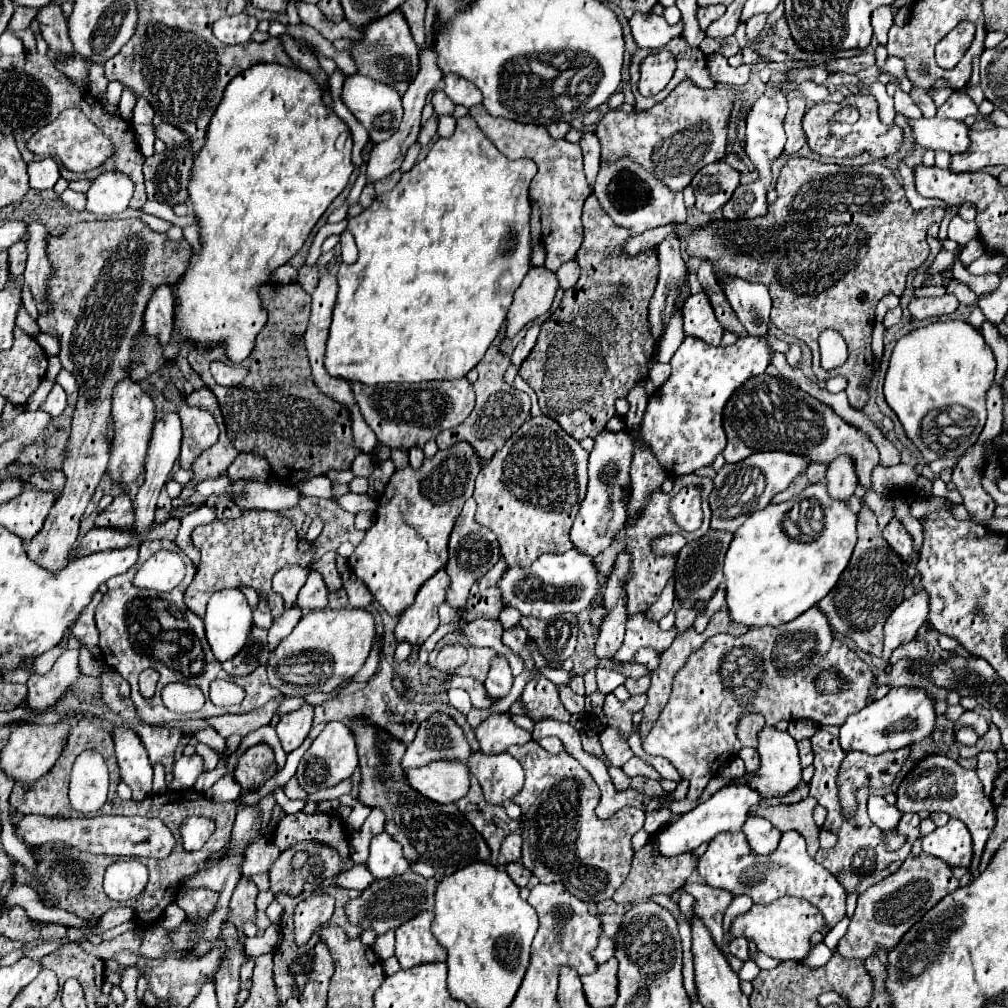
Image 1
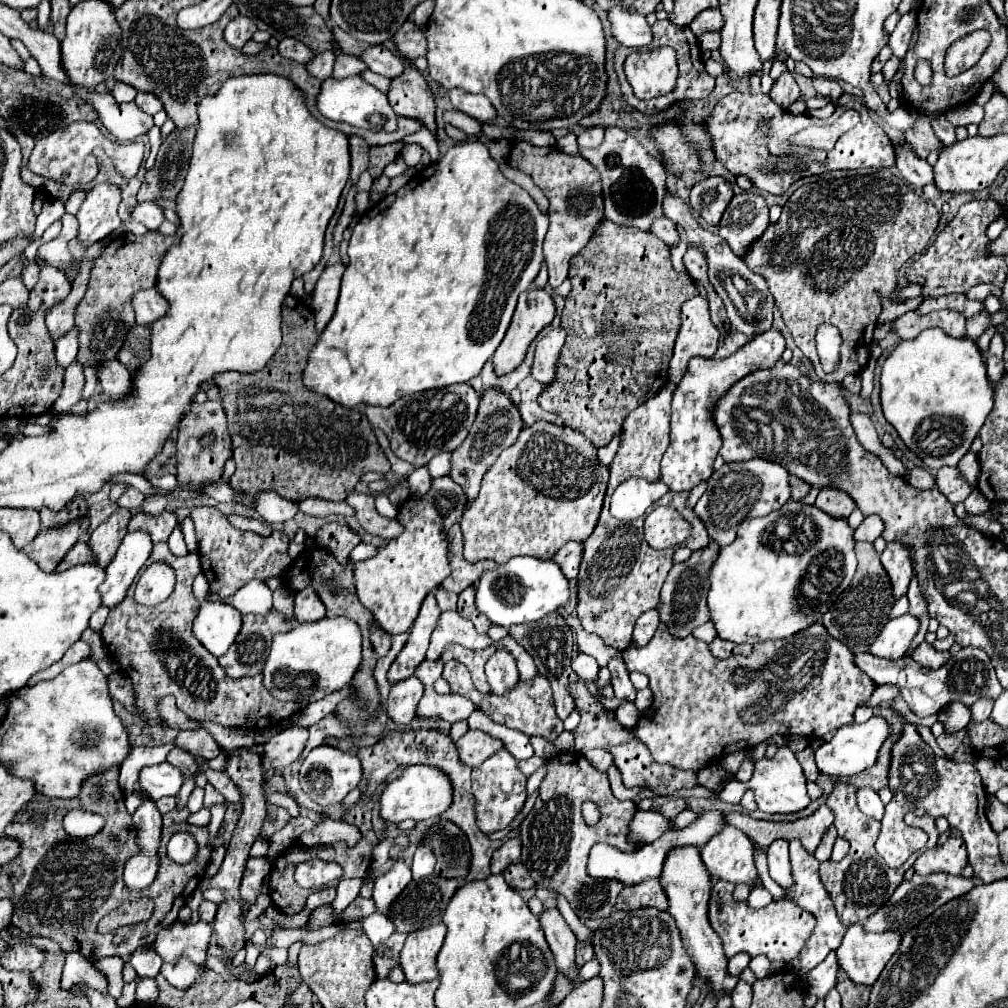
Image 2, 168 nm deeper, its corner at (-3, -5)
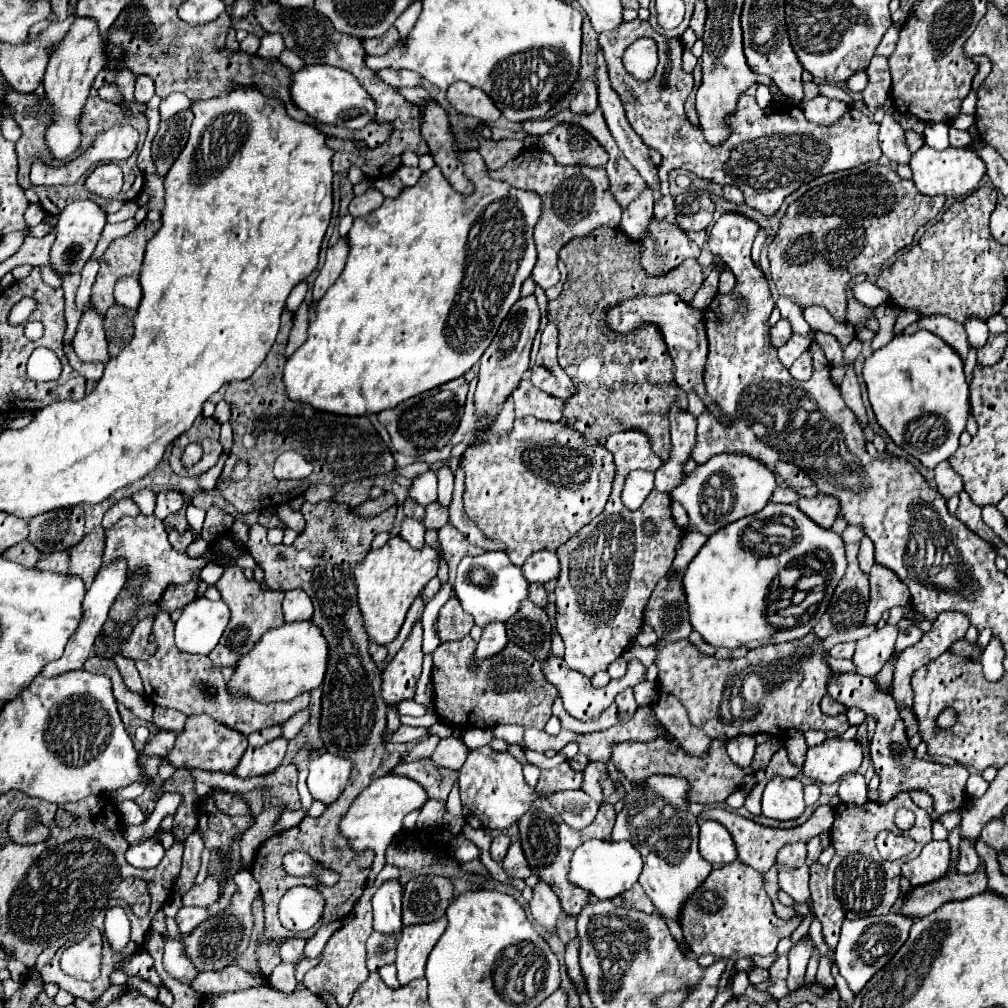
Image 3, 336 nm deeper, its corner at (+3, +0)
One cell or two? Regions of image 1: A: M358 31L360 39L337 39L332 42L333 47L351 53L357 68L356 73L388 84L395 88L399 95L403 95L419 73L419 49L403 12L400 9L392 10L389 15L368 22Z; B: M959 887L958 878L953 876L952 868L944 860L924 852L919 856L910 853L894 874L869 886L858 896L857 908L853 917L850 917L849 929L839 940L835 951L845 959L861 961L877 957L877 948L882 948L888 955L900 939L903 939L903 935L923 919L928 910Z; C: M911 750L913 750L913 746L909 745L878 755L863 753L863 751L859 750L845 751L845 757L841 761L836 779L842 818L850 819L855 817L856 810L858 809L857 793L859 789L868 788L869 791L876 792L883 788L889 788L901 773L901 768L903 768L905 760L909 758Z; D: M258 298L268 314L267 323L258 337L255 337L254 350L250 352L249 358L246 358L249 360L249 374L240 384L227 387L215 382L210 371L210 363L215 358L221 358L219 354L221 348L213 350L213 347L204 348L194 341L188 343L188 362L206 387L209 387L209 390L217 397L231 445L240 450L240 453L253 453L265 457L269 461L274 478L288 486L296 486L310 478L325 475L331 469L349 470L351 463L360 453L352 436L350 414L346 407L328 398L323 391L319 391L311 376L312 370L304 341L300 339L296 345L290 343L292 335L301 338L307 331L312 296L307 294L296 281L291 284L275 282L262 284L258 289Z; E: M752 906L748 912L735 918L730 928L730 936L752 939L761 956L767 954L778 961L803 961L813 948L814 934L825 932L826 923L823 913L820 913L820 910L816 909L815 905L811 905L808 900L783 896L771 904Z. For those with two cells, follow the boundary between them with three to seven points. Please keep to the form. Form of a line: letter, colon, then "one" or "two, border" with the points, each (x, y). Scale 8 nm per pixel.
A: one
B: one
C: one
D: one
E: one

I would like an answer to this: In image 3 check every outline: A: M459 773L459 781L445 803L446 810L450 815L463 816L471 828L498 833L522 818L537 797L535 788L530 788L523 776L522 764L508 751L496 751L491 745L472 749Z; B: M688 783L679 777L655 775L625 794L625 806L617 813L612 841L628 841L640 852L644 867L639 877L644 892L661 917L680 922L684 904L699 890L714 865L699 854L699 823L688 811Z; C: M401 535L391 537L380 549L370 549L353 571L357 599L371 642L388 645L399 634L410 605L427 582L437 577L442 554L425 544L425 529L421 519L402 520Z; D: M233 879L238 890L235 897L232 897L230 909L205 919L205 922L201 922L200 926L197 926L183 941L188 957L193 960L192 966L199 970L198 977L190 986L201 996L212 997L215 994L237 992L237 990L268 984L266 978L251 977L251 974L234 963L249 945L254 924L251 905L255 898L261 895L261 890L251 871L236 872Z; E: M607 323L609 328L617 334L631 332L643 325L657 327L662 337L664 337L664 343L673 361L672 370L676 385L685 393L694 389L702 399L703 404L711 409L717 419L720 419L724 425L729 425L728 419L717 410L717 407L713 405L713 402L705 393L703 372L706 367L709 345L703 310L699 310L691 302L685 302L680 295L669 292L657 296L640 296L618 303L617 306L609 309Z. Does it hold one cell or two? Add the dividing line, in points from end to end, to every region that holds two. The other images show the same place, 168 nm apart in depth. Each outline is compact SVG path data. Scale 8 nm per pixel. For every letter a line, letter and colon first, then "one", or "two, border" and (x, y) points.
A: two, border (457, 782), (460, 799), (463, 815)
B: one
C: two, border (400, 536), (416, 548), (422, 546), (424, 542)
D: two, border (233, 963), (230, 962), (220, 969), (199, 972)
E: one

